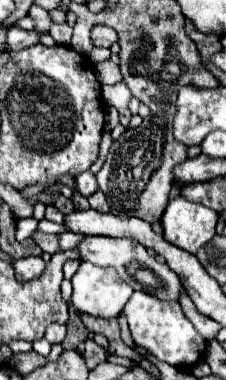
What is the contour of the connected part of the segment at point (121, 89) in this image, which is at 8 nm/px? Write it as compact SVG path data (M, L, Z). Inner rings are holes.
M116 83L116 85L104 85L102 87L102 99L106 105L114 105L120 113L120 123L128 127L128 123L124 123L124 119L130 119L130 111L128 111L128 101L130 101L132 93L124 83Z

